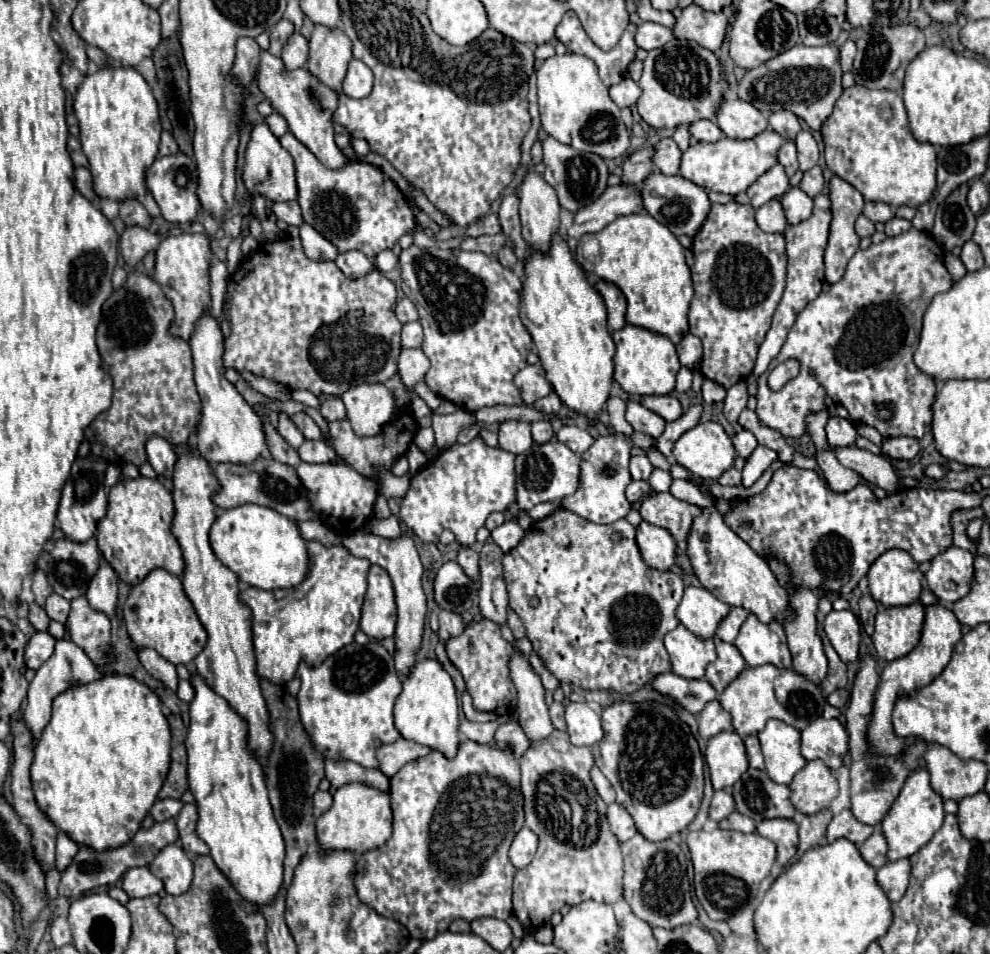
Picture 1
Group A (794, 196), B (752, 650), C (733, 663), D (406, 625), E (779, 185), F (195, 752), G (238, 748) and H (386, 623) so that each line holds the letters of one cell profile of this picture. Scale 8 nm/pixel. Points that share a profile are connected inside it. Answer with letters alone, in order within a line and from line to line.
A
B
C
D
E
F G
H

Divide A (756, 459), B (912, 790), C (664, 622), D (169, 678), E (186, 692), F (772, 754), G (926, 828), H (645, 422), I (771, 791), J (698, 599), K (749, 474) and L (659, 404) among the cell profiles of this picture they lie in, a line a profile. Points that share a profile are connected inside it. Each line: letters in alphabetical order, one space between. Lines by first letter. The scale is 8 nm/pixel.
A K
B G
C
D
E
F
H
I
J
L

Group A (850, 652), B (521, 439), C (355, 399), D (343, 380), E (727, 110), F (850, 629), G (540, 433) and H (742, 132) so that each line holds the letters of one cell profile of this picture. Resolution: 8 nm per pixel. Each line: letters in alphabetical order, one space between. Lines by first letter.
A F
B
C
D
E H
G

